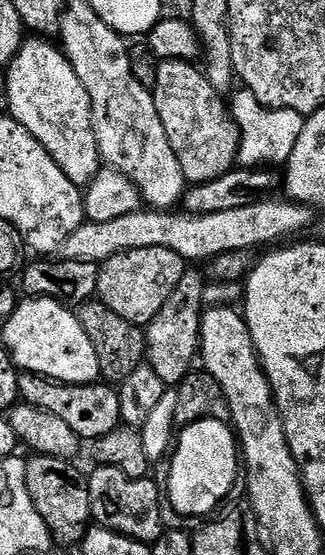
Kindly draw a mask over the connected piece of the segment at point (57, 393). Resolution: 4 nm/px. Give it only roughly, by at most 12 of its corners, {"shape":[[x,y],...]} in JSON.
{"shape":[[21,375],[20,400],[84,442],[121,427],[119,391]]}

